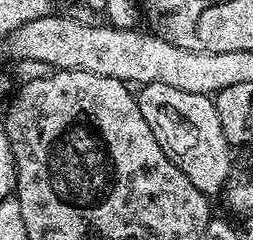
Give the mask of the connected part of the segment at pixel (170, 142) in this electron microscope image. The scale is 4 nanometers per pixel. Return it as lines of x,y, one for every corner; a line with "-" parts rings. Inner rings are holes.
146,83
138,91
141,116
145,116
145,124
153,128
153,136
161,144
161,148
189,176
194,186
206,192
209,184
224,187
227,177
233,172
231,166
232,147
227,145
225,132
221,132
221,120
217,120
217,108
208,95
181,92
181,88
173,88
169,84

